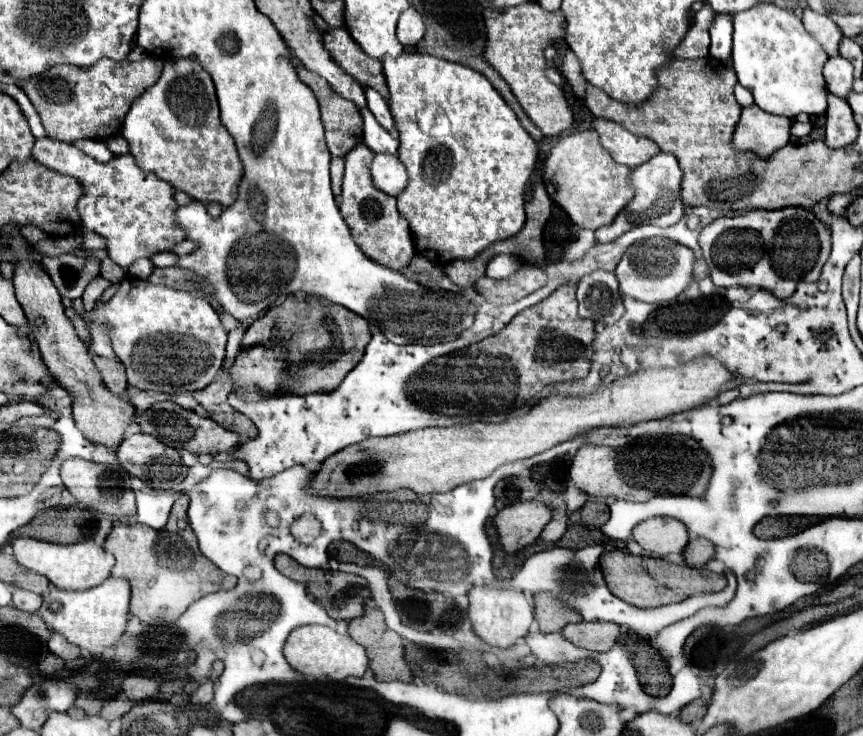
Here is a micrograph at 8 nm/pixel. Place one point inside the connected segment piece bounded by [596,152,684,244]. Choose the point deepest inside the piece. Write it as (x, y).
(657, 182)

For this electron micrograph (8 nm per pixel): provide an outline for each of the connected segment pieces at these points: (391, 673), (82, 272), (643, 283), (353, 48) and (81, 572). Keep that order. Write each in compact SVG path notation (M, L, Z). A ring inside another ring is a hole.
M372 608L366 616L352 620L348 626L348 636L368 650L370 668L374 670L376 680L414 680L412 670L404 660L402 638L384 624L378 608Z
M62 254L56 258L44 256L42 266L58 288L60 296L64 298L80 298L84 288L100 274L100 258L96 256L76 256L76 254Z
M648 238L638 244L632 244L626 250L620 264L616 266L616 276L622 294L640 302L666 304L676 300L678 294L688 286L688 282L692 280L692 266L694 266L694 254L686 246L676 244L672 240Z
M330 28L322 34L322 44L330 52L332 60L356 82L366 88L374 88L388 100L386 80L382 76L382 62L364 54L360 46L354 44L346 28Z
M14 538L12 540L12 550L16 560L42 576L46 576L54 586L62 590L86 590L92 586L102 584L114 566L114 556L108 554L102 546L98 546L94 540L84 540L78 544L52 544L52 542L42 542L36 538Z

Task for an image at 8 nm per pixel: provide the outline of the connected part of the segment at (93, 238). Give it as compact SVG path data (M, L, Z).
M94 232L82 234L82 250L92 252L92 250L106 250L106 240Z

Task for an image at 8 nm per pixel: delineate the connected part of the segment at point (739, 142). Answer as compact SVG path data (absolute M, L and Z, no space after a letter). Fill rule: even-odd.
M756 104L742 110L734 128L732 148L740 152L754 152L760 158L770 158L776 150L790 142L792 120L762 112Z

